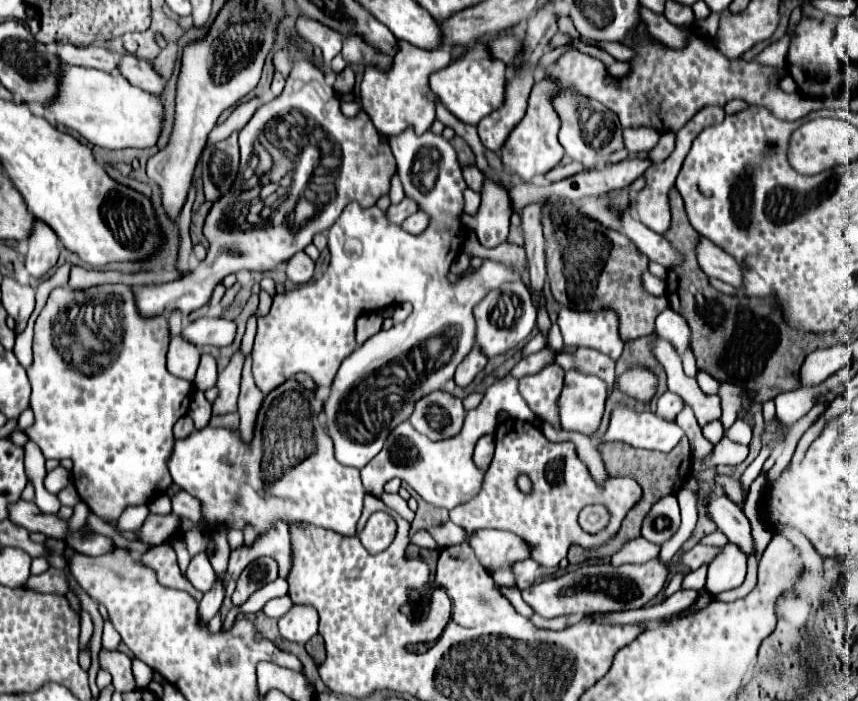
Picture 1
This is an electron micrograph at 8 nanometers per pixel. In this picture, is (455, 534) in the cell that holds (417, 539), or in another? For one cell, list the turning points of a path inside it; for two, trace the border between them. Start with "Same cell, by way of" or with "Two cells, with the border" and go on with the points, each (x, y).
Two cells, with the border (428, 531), (428, 533), (430, 533), (430, 535), (432, 536), (432, 539), (434, 539), (434, 541), (438, 543), (438, 547), (440, 547), (441, 550)

